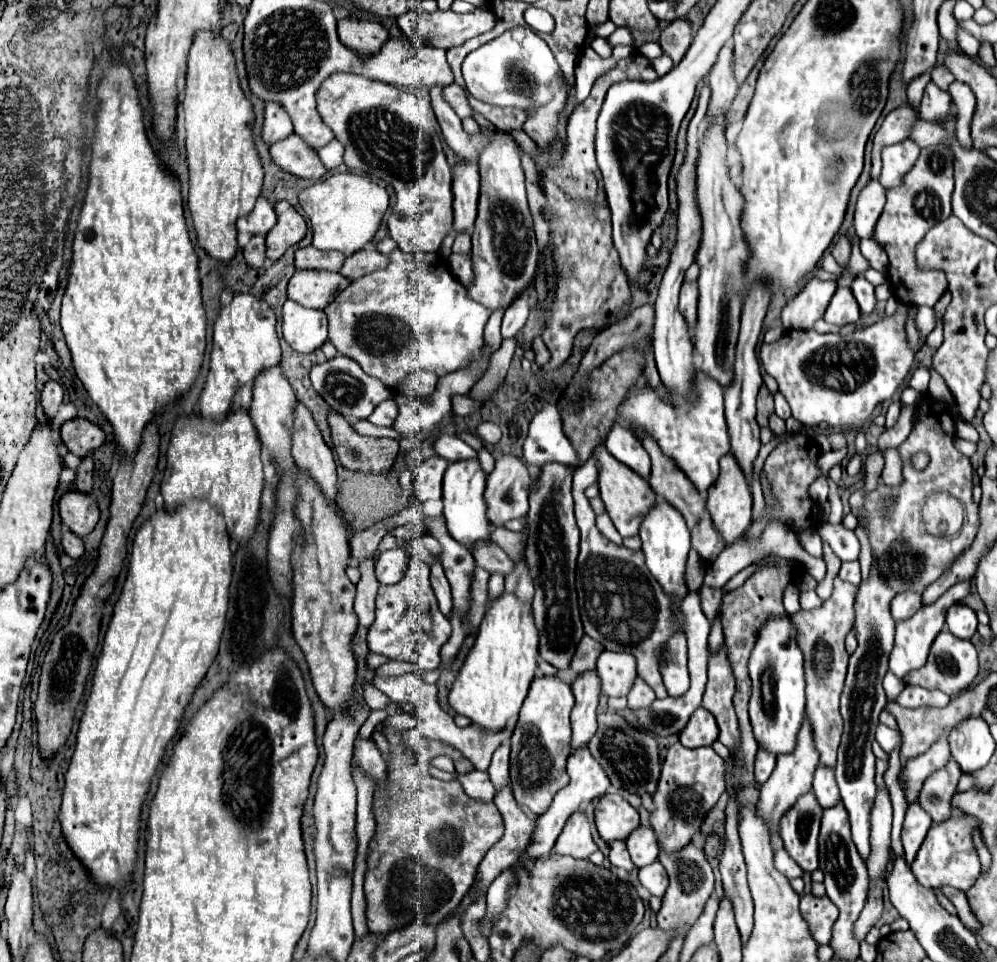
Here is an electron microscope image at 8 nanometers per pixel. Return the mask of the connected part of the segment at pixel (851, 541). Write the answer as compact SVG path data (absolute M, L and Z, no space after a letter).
M821 524L819 534L823 540L829 542L833 552L841 558L842 562L857 560L860 554L860 542L851 530L845 530L841 524Z

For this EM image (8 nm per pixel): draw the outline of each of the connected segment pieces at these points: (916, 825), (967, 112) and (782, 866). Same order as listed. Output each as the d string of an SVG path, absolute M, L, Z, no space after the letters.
M909 804L907 814L905 814L905 822L903 822L903 830L901 830L901 842L905 848L907 864L911 864L911 860L915 858L929 826L931 826L929 814L919 804Z
M955 80L951 84L951 98L955 98L956 106L956 137L965 148L973 148L971 144L971 136L969 136L969 128L971 128L971 118L975 112L975 94L961 84L959 80Z
M781 844L775 846L775 868L777 868L783 876L787 876L789 880L803 874L803 870L791 860L791 856L787 854L787 850L785 850Z

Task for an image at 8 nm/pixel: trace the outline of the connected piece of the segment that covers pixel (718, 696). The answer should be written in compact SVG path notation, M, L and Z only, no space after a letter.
M721 650L709 658L709 682L703 694L701 708L709 710L719 726L719 742L723 742L729 750L739 742L737 716L733 710L733 694L735 694L735 678L731 666L727 662L727 652Z

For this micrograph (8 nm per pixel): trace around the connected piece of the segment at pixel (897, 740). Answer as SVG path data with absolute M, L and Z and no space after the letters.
M879 724L879 728L877 728L877 742L879 742L879 746L881 746L887 754L891 754L895 748L901 746L903 736L901 736L899 730L893 730L893 728L885 726L885 724Z

